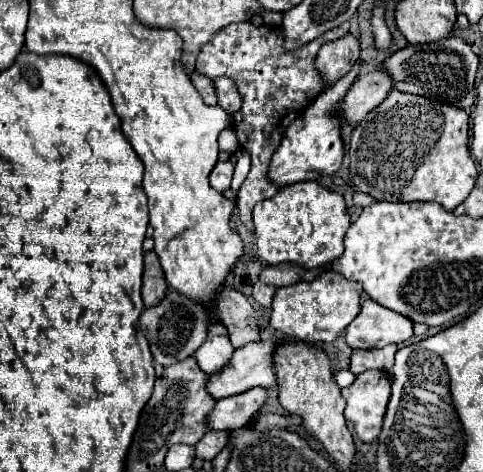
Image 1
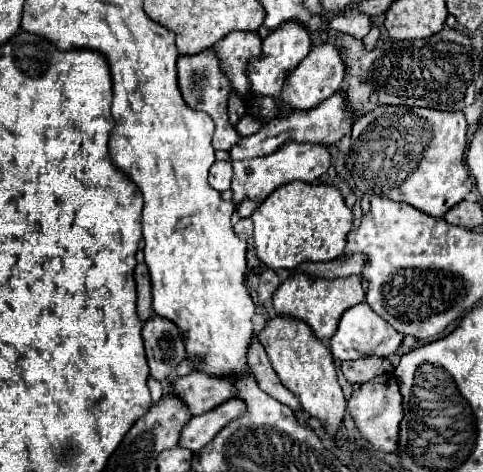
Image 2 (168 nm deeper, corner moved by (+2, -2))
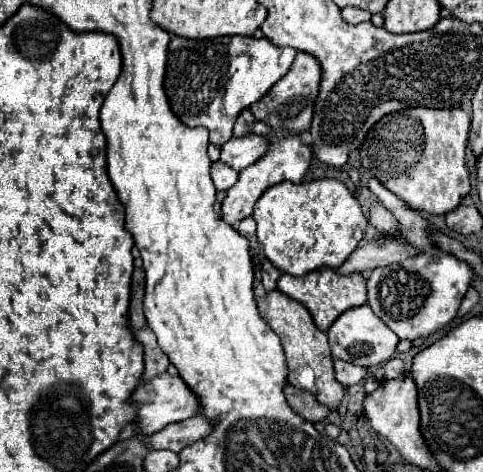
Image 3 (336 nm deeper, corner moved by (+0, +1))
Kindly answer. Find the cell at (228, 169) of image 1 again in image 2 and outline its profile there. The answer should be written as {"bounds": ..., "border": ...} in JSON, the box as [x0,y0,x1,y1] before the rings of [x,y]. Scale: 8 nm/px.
{"bounds":[208,162,232,192],"border":[[[214,162],[214,166],[210,168],[210,176],[208,182],[214,190],[224,192],[230,190],[230,182],[232,182],[232,164],[230,162]]]}

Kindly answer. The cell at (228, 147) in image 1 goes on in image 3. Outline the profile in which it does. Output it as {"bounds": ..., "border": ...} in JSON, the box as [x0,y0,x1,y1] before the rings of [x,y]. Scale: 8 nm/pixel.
{"bounds":[164,37,296,145],"border":[[[172,37],[168,45],[164,91],[172,113],[186,127],[206,127],[210,131],[210,143],[222,145],[232,137],[232,125],[240,111],[260,101],[270,87],[284,77],[294,57],[296,51],[292,47],[276,47],[264,37]]]}

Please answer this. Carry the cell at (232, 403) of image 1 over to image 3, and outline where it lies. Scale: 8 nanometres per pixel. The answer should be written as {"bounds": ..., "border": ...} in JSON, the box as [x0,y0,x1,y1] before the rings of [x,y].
{"bounds":[146,415,208,453],"border":[[[194,415],[190,419],[170,423],[162,431],[150,435],[146,439],[146,447],[150,451],[168,449],[178,453],[184,449],[184,445],[192,443],[192,439],[202,439],[204,435],[208,435],[208,419],[200,419],[200,415]]]}

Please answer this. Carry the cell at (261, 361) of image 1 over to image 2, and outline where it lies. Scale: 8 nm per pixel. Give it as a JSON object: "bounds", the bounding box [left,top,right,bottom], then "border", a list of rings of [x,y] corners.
{"bounds":[170,372,236,416],"border":[[[192,372],[188,376],[172,380],[170,388],[190,406],[190,412],[194,416],[220,406],[236,394],[232,378],[216,378],[202,372]]]}

